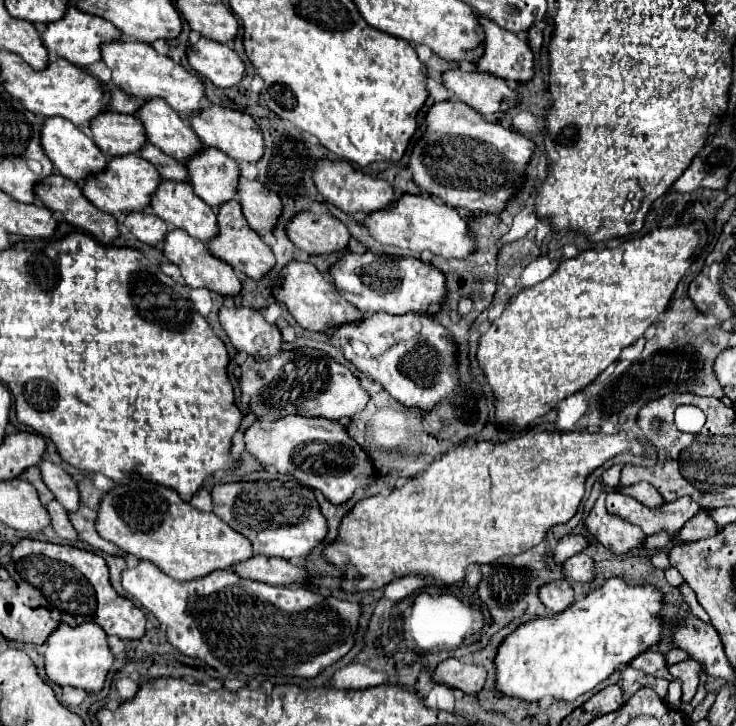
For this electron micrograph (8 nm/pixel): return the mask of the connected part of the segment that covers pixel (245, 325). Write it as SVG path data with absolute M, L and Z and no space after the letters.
M223 306L219 320L227 332L231 344L237 350L245 350L253 358L271 358L281 352L281 332L275 324L269 324L259 310Z

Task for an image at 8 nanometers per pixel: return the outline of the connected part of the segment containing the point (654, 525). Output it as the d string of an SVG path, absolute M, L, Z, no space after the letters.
M619 492L607 494L607 512L621 516L623 520L643 528L647 536L665 530L669 536L675 536L697 512L705 512L711 516L713 510L703 508L691 498L679 498L673 502L665 502L661 508L647 508L635 498L623 496Z

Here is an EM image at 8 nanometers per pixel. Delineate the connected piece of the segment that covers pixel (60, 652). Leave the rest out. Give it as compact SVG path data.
M87 622L81 626L67 626L61 624L49 638L47 638L47 652L45 652L45 672L47 678L59 686L81 688L87 692L101 692L105 686L105 678L113 666L113 654L107 644L107 634L99 624Z

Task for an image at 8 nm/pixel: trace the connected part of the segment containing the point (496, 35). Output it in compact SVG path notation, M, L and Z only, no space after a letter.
M481 18L481 26L485 30L485 54L477 62L477 68L507 82L531 82L535 76L535 64L527 40L499 28L487 18Z

